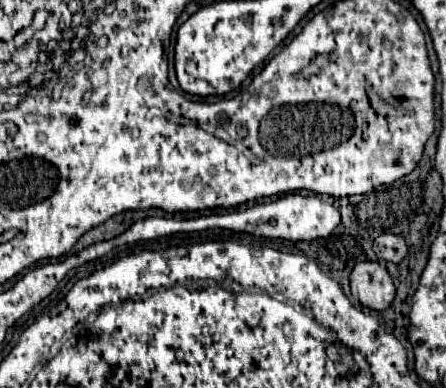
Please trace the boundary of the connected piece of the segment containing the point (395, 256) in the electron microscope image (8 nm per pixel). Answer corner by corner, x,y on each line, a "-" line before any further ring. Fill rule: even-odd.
380,234
378,238
374,238
372,248
378,258
382,258
386,262
396,262
396,264
408,254
408,246
406,246
404,238
396,236
396,234

